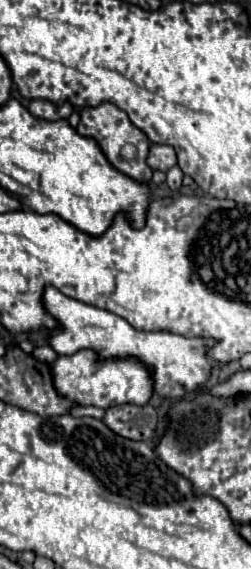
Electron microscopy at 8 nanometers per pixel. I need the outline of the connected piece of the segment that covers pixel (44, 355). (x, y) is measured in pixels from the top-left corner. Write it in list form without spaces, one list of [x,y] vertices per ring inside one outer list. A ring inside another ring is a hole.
[[[35,347],[33,357],[35,357],[35,359],[39,359],[39,361],[43,361],[43,363],[53,363],[59,355],[57,355],[51,347]]]

